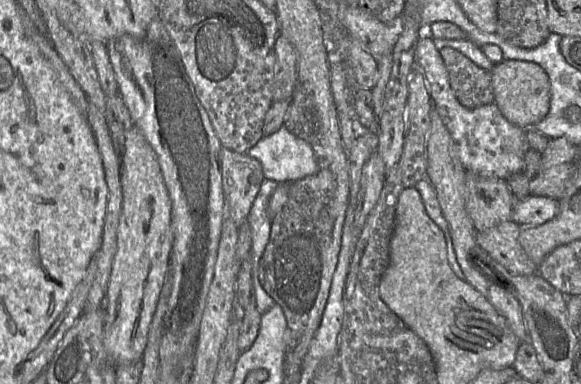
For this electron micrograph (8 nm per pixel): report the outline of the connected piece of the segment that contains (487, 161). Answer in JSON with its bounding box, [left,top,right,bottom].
[415,36,530,180]

